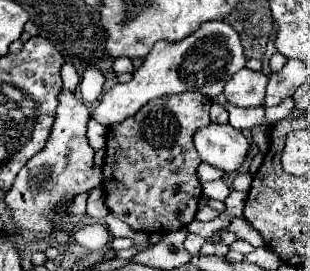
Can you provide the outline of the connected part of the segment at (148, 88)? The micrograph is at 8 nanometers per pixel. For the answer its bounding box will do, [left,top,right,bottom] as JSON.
[92,20,246,126]

